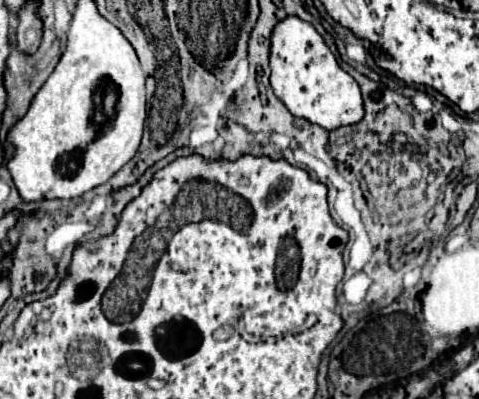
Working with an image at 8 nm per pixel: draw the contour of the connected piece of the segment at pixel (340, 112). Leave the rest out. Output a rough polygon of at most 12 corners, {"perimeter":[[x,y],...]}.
{"perimeter":[[310,23],[274,27],[270,85],[326,131],[364,119],[358,83]]}

